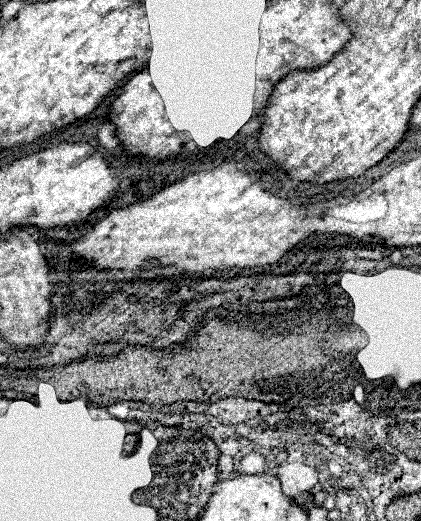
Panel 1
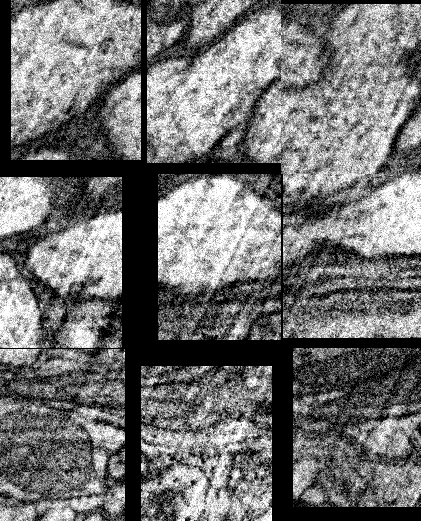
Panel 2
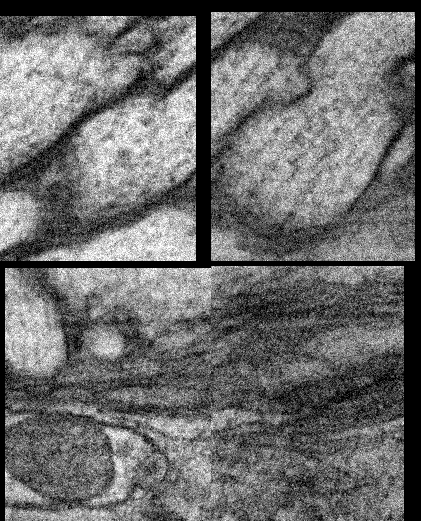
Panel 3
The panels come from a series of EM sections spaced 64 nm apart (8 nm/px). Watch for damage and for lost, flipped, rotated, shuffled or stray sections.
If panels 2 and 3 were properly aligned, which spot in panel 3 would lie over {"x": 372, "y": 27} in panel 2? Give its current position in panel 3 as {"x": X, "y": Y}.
{"x": 367, "y": 36}

